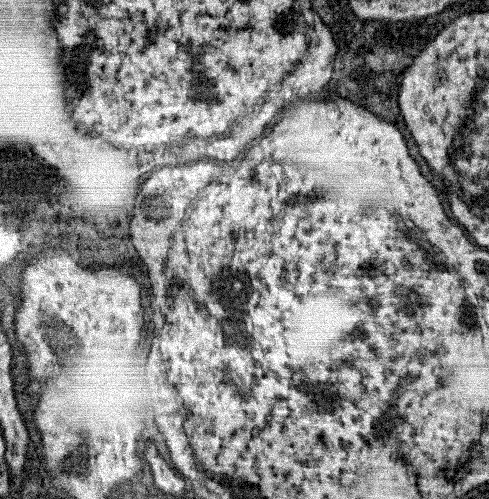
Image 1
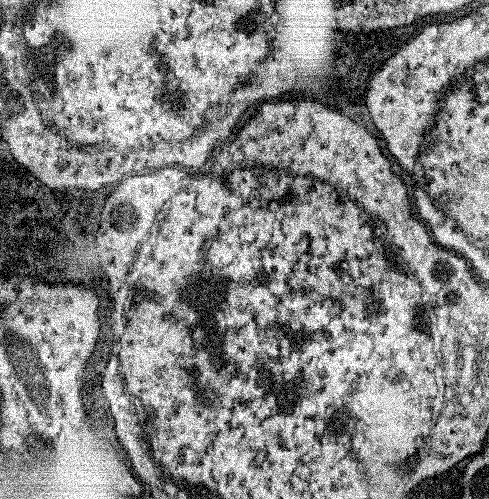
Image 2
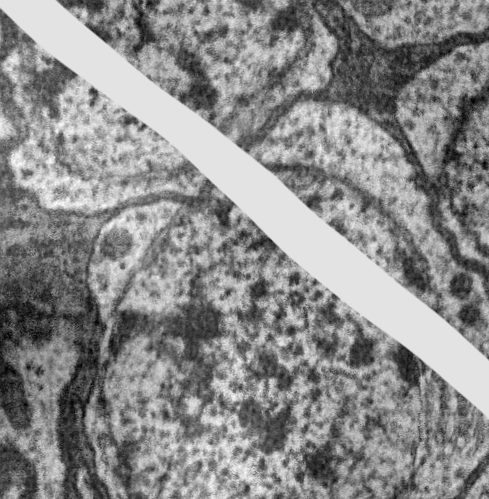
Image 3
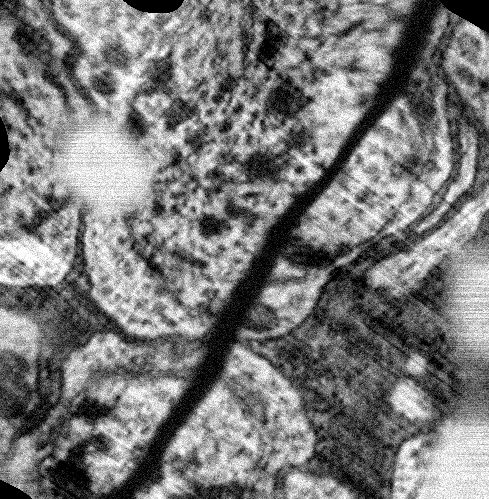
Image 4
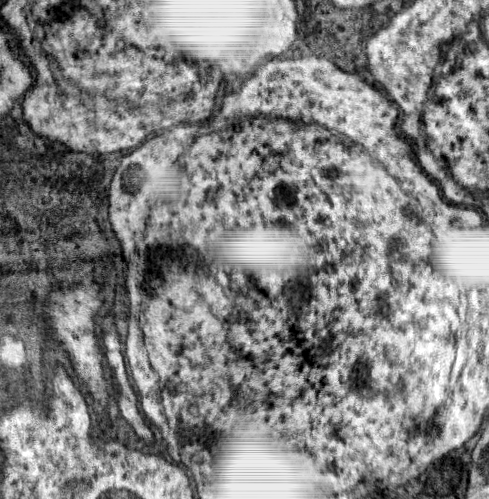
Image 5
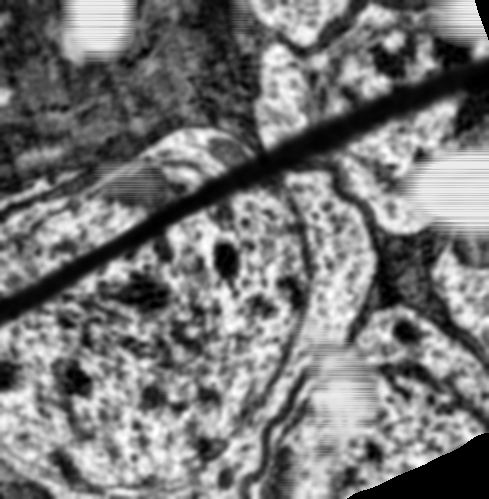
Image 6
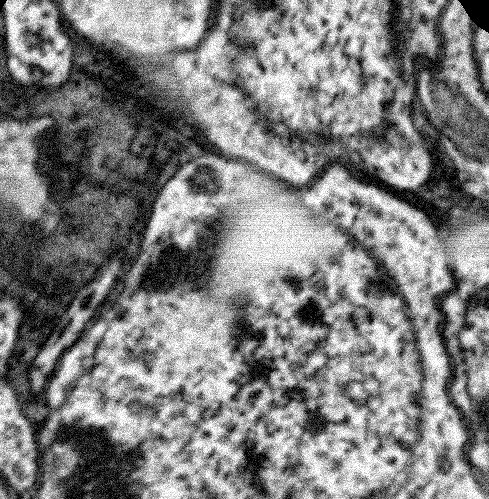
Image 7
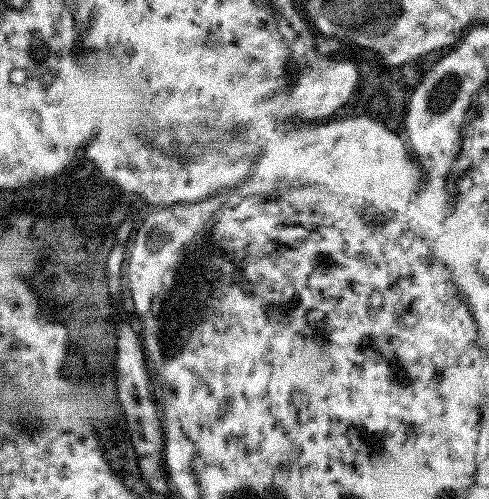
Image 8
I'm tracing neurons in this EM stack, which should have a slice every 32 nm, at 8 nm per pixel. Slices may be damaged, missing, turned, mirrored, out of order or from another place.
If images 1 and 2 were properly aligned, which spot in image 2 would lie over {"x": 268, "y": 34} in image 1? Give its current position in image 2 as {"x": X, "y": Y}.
{"x": 232, "y": 34}

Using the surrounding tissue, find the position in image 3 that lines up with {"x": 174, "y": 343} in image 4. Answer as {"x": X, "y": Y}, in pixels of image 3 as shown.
{"x": 258, "y": 126}

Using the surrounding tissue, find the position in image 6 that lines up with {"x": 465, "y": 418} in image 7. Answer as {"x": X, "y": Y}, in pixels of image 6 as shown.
{"x": 265, "y": 454}

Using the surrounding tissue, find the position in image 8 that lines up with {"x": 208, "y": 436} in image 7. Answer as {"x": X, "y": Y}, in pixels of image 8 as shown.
{"x": 315, "y": 439}

